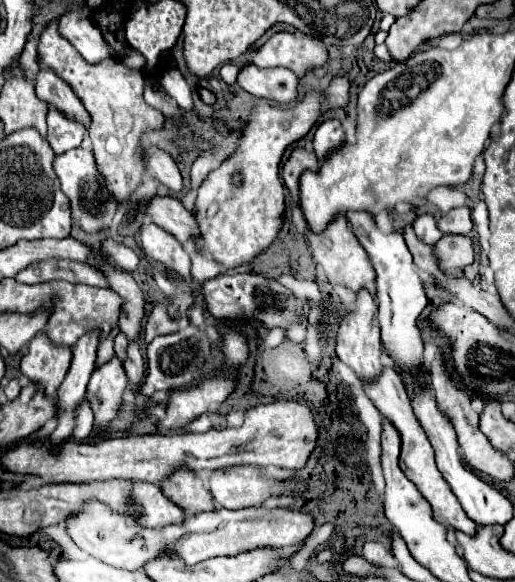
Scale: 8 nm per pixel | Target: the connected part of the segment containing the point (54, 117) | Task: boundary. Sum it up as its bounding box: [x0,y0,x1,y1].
[47,108,86,154]

